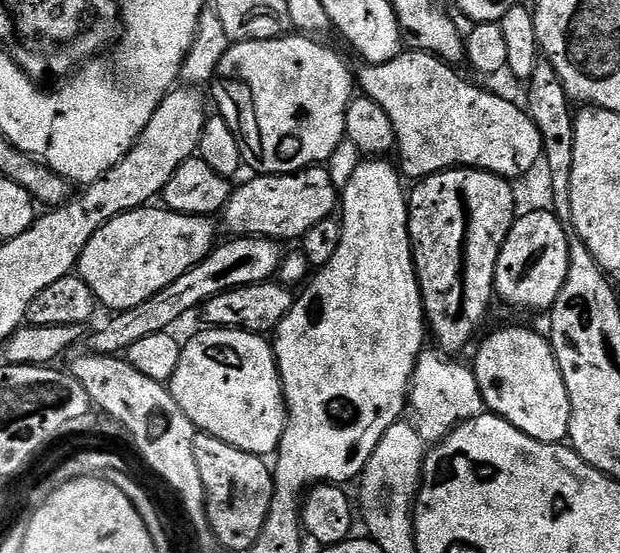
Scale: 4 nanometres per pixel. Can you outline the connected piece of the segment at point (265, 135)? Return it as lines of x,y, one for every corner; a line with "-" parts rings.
291,33
289,35
281,35
279,39
273,39
272,41
235,43
224,53
224,57
219,63
218,71
212,80
214,99
218,102
216,111
217,114
224,117
224,121
228,121
232,133
236,133
243,164
247,168
251,167
251,172
259,175
291,175
293,171
303,171
306,167
329,164
332,153
336,153
336,149
340,146
342,140
346,138
346,114
348,113
348,105
351,99
355,98
356,95
356,75
352,67
350,71
349,65
332,48
325,47
321,43
322,41
318,37

